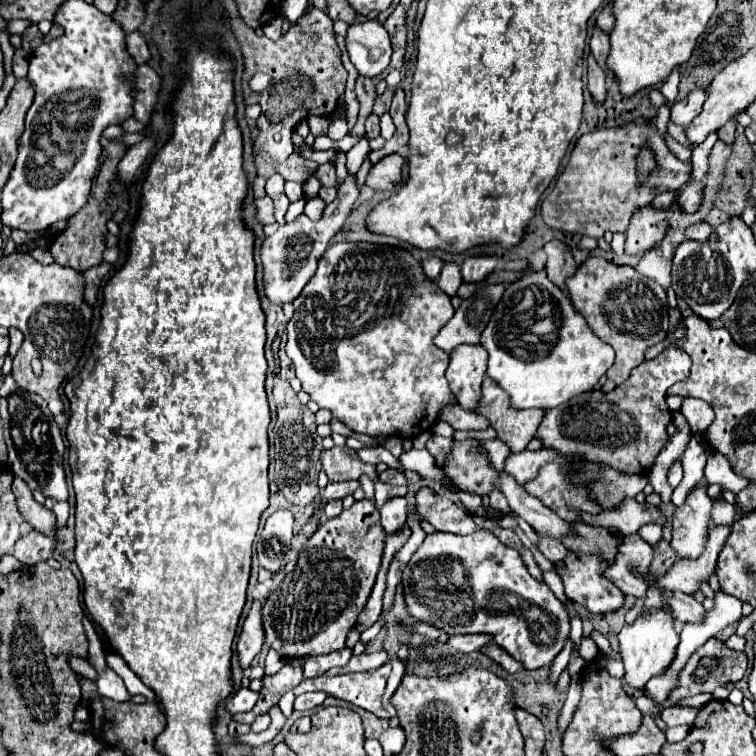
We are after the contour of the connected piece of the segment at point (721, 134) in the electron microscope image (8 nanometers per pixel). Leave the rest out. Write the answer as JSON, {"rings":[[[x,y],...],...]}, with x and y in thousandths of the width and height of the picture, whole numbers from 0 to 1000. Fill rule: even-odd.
{"rings":[[[974,152],[966,156],[966,159],[950,172],[950,181],[960,190],[968,192],[972,184],[972,172],[975,167]]]}

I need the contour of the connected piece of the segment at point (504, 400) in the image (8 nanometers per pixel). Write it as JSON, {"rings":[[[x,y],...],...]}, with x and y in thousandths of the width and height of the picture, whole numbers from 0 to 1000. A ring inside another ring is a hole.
{"rings":[[[649,500],[639,503],[636,529],[628,540],[642,550],[649,566],[657,571],[657,579],[665,582],[676,598],[689,598],[710,577],[710,566],[718,553],[718,542],[679,542],[673,537],[673,524],[655,511]]]}

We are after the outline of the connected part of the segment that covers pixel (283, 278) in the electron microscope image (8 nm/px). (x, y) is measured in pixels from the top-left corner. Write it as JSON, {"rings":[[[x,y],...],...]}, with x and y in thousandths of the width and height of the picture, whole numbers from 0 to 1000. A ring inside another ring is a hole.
{"rings":[[[462,230],[459,238],[446,251],[446,262],[438,270],[433,270],[427,288],[422,294],[411,294],[403,283],[398,283],[396,288],[390,288],[390,294],[369,299],[361,312],[353,312],[345,320],[343,336],[345,336],[345,347],[348,347],[348,381],[351,381],[351,392],[356,394],[358,402],[374,405],[374,402],[388,399],[398,389],[401,378],[417,362],[419,344],[433,331],[435,317],[454,302],[472,259],[475,259],[475,251],[470,243],[470,233]]]}

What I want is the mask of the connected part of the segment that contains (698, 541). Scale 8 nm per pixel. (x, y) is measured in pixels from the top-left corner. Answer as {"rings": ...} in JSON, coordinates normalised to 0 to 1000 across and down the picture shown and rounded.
{"rings":[[[930,646],[919,648],[888,683],[888,725],[898,738],[925,738],[935,717],[943,661]]]}

